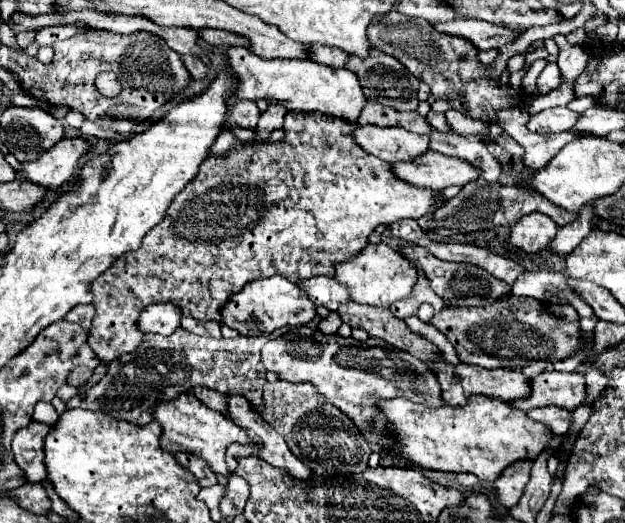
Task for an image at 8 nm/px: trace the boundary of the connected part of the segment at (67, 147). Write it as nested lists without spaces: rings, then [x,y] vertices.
[[[80,136],[62,138],[50,150],[46,150],[34,162],[22,162],[22,170],[16,170],[16,178],[28,180],[44,188],[60,188],[64,182],[72,182],[76,176],[78,160],[90,150],[90,144]]]

